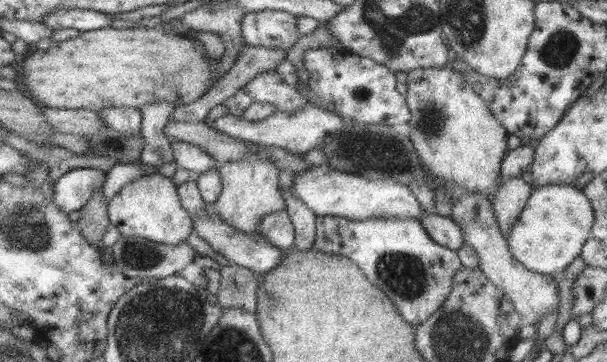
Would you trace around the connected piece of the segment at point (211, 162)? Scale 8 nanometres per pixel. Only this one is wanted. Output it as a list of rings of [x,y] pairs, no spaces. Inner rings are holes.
[[[170,139],[170,147],[176,167],[189,171],[189,180],[195,181],[199,175],[217,166],[215,159],[197,145]]]

